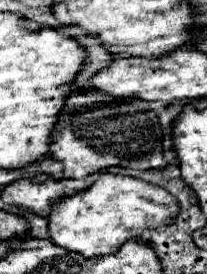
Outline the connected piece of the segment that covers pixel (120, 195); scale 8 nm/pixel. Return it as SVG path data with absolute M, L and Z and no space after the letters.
M99 173L99 181L83 193L65 197L53 205L49 215L51 241L83 257L111 255L129 239L139 239L145 229L169 225L179 215L177 199L163 187L145 183L141 179Z

